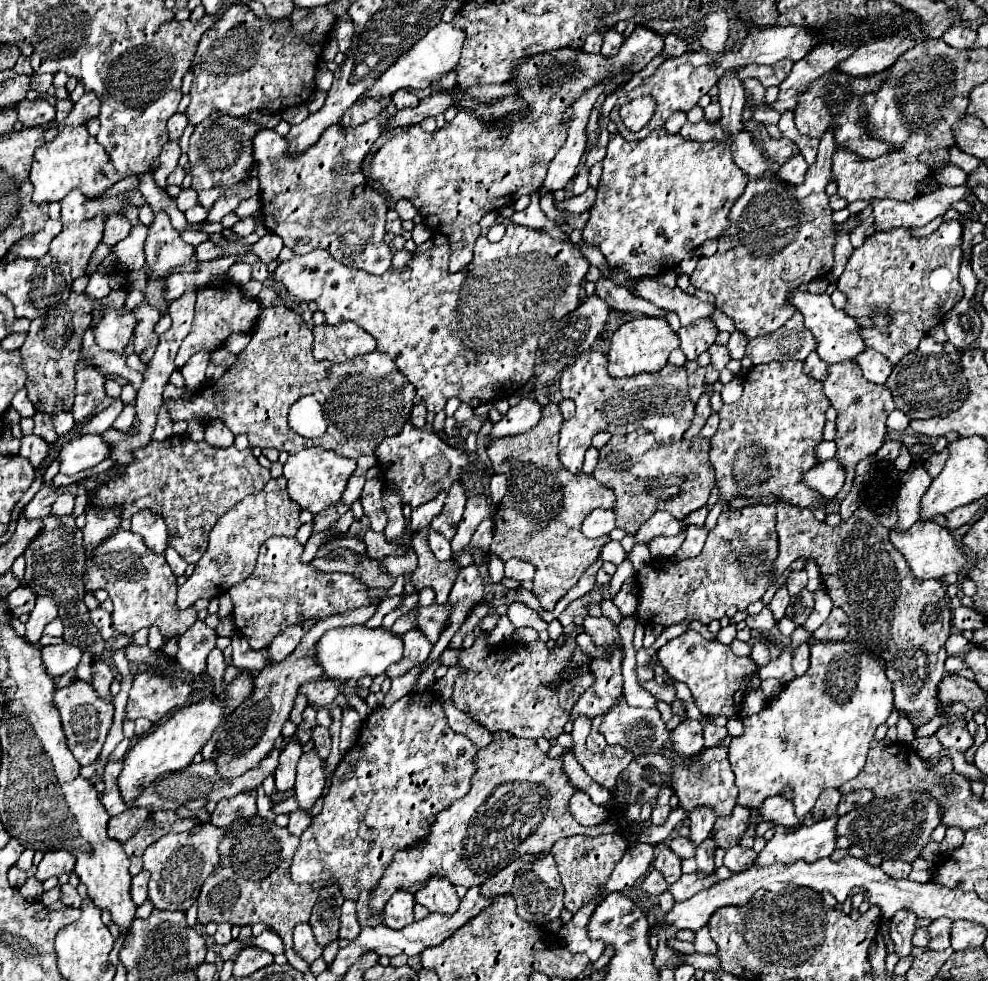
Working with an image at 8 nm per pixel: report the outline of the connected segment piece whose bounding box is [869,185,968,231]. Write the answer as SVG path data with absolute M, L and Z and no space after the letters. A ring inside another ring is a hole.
M940 185L934 193L920 195L910 203L896 199L872 199L869 204L873 207L873 225L878 231L888 231L894 227L924 227L932 219L944 215L954 201L964 199L966 193L966 185Z

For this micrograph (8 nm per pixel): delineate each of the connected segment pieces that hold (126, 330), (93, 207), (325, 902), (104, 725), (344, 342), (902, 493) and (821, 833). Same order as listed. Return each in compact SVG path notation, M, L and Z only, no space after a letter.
M128 307L110 309L98 319L98 323L92 325L96 345L100 349L118 351L118 353L120 349L128 347L134 327L136 327L136 317L132 315L132 309Z
M72 191L66 195L62 201L62 215L64 215L64 227L60 235L52 241L50 245L50 257L56 257L56 261L66 263L72 267L72 277L78 279L86 273L88 261L92 257L92 251L98 247L102 233L104 233L104 221L108 215L124 215L124 207L132 205L130 193L120 193L116 197L106 197L106 199L88 199L80 191Z
M330 885L330 887L320 889L320 901L316 901L316 905L314 905L310 925L316 935L316 943L322 949L338 939L340 905L342 903L344 903L344 897L342 897L338 885Z
M74 681L72 685L68 685L64 689L56 689L54 691L54 705L58 707L58 713L60 713L60 719L62 719L68 749L72 751L76 761L80 765L94 763L98 759L98 755L102 751L102 745L106 741L106 735L112 727L114 705L106 699L100 699L96 695L94 687L84 683L84 681Z
M344 321L340 325L316 325L314 327L314 357L318 361L328 359L332 363L346 363L358 355L372 353L376 339L360 329L356 323Z
M912 463L902 477L896 507L898 507L898 527L910 529L920 519L920 499L930 487L932 479L924 465Z
M832 815L824 821L814 823L812 827L786 829L776 827L776 835L766 843L764 851L758 853L756 865L772 865L772 863L792 863L792 861L818 861L830 857L836 849L836 823L838 815Z

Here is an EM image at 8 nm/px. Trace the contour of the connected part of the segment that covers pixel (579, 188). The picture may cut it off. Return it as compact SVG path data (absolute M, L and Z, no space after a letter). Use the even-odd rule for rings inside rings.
M582 167L578 171L578 175L574 177L574 183L572 183L572 193L574 195L580 195L588 189L588 167Z

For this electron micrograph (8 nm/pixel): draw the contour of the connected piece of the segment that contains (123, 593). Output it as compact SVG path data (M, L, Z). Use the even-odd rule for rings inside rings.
M116 529L106 541L96 547L92 557L92 567L84 569L84 587L86 591L108 591L114 611L114 631L124 635L134 635L140 627L158 627L164 639L182 637L196 621L198 613L194 607L184 611L176 605L176 575L168 569L168 563L162 555L152 553L136 533L128 529Z

